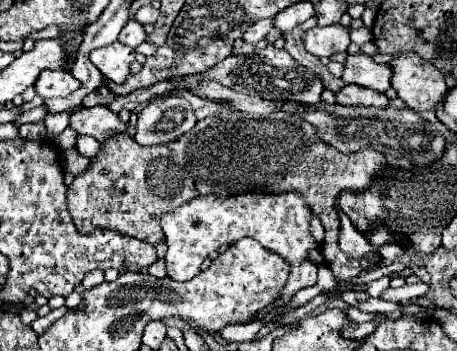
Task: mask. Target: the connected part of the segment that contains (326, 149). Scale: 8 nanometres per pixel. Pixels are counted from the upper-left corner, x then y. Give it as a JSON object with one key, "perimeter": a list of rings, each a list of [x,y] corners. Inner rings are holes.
{"perimeter":[[[275,111],[269,117],[249,117],[247,113],[223,113],[223,115],[211,115],[203,121],[197,121],[195,129],[181,135],[173,143],[165,145],[151,145],[143,147],[133,141],[127,133],[121,133],[117,137],[111,137],[101,145],[99,155],[91,161],[85,173],[77,175],[75,181],[69,185],[67,201],[69,201],[69,213],[73,217],[73,223],[81,233],[91,233],[93,229],[115,229],[123,235],[131,235],[143,241],[149,241],[151,245],[157,245],[161,239],[165,239],[161,231],[161,215],[167,211],[177,209],[179,205],[195,199],[197,195],[217,195],[217,197],[231,197],[241,193],[283,193],[283,191],[297,191],[305,197],[311,211],[321,219],[325,227],[325,239],[321,243],[321,253],[325,257],[325,265],[333,271],[337,281],[349,281],[359,277],[359,273],[367,271],[369,267],[377,265],[381,259],[379,249],[387,243],[401,241],[401,235],[391,233],[385,225],[377,223],[369,233],[365,233],[367,241],[371,243],[371,251],[359,259],[347,257],[339,247],[339,213],[337,213],[337,197],[345,189],[367,189],[373,185],[373,181],[381,175],[383,169],[387,169],[389,163],[381,151],[375,151],[373,147],[367,147],[359,153],[341,153],[333,145],[321,141],[317,137],[317,127],[311,123],[305,123],[305,119],[297,117],[297,113],[285,113]]]}

